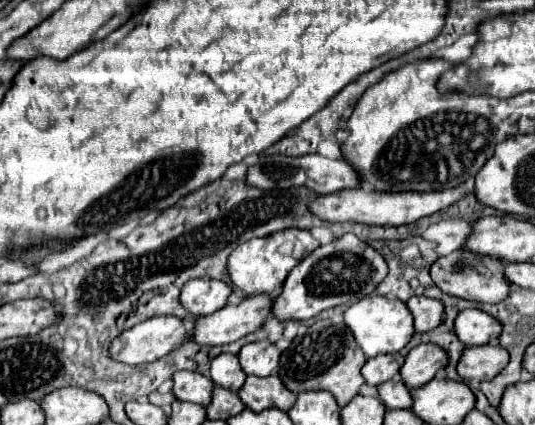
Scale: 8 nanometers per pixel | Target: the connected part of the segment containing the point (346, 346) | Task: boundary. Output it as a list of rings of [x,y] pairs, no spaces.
[[[317,320],[281,354],[277,374],[285,388],[289,388],[293,394],[307,390],[329,390],[337,404],[343,408],[351,402],[351,398],[359,394],[359,388],[365,382],[361,376],[361,366],[365,360],[365,354],[357,350],[357,342],[353,342],[353,334],[349,334],[349,328],[343,322]]]

